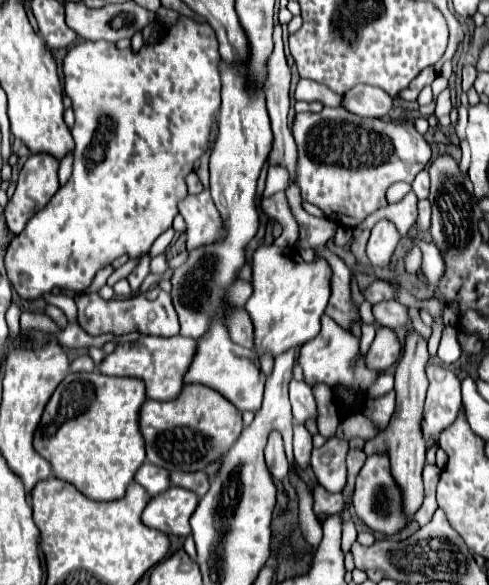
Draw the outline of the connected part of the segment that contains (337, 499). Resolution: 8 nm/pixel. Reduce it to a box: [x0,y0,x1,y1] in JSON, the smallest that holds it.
[314,486,348,515]

